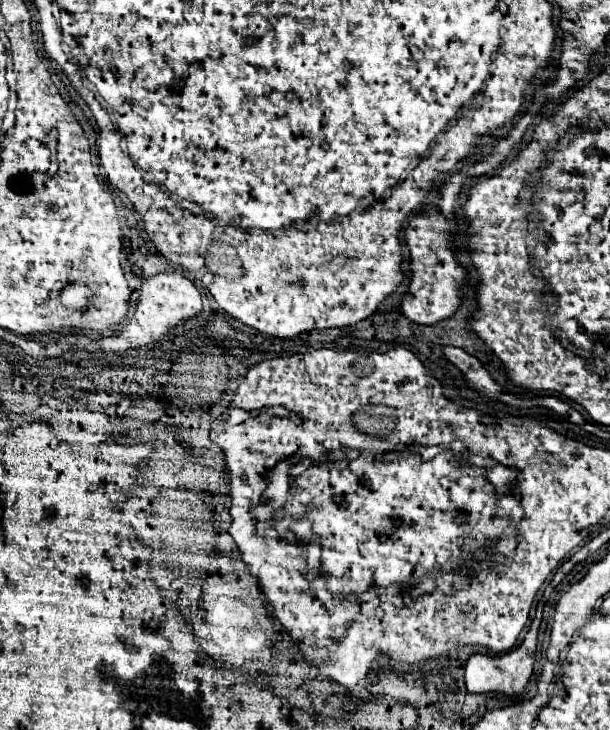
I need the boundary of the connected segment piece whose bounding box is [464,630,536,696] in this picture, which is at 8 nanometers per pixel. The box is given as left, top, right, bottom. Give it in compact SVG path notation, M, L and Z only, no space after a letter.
M536 630L528 632L528 642L524 640L522 646L532 646L532 650L516 648L514 652L504 654L504 656L482 656L482 654L470 656L468 662L466 662L466 674L464 674L468 692L502 692L502 694L508 694L508 696L522 694L533 673Z

